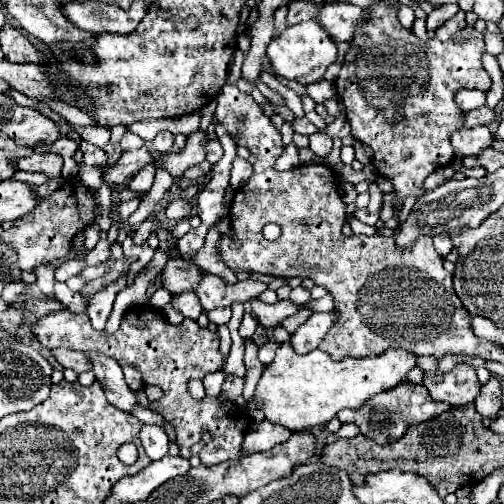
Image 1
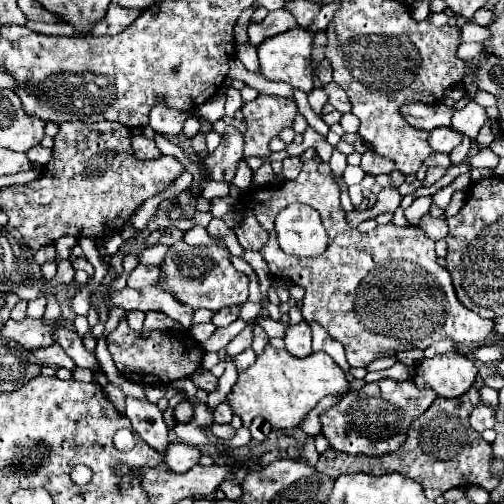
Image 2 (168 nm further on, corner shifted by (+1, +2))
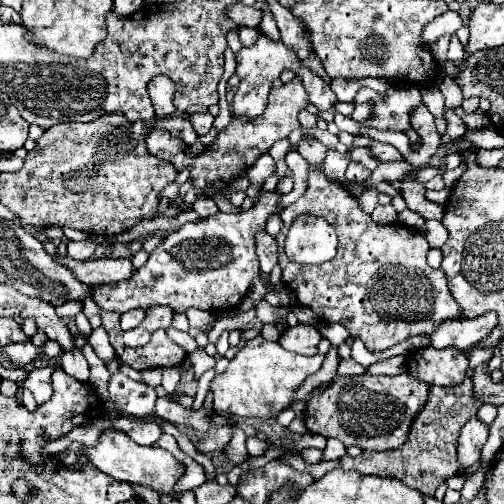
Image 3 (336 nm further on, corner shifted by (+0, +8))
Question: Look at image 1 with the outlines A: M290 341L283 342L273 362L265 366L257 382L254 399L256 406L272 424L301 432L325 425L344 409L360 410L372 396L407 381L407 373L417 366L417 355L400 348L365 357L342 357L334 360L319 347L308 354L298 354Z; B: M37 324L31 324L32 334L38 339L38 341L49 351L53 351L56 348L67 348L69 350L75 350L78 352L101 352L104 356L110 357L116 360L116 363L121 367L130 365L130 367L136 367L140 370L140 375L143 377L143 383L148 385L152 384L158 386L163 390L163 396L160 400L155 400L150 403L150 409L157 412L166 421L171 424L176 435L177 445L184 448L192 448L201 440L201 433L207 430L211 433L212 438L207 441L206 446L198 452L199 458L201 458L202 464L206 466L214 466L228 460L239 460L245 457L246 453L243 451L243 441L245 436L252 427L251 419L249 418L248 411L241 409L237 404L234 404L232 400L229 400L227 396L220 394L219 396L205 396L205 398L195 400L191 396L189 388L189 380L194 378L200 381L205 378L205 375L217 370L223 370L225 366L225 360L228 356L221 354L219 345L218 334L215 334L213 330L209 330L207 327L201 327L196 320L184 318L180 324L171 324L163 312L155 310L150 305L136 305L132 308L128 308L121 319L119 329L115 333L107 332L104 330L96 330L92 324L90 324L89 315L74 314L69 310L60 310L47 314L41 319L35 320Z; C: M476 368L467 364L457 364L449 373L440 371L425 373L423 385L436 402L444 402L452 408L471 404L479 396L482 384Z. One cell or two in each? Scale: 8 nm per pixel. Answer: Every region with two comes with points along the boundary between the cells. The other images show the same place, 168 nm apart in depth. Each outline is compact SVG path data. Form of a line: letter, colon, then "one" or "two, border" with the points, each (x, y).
A: one
B: one
C: one

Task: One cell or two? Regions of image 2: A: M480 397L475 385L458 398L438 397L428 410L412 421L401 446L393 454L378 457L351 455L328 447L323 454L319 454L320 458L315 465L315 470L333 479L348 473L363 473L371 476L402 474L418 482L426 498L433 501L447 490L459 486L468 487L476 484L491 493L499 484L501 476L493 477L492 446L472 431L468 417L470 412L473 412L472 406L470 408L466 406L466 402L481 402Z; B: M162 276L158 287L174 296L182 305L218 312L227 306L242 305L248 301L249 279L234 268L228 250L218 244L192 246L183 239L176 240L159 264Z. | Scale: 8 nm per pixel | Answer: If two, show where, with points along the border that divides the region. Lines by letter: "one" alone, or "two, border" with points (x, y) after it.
A: one
B: one

